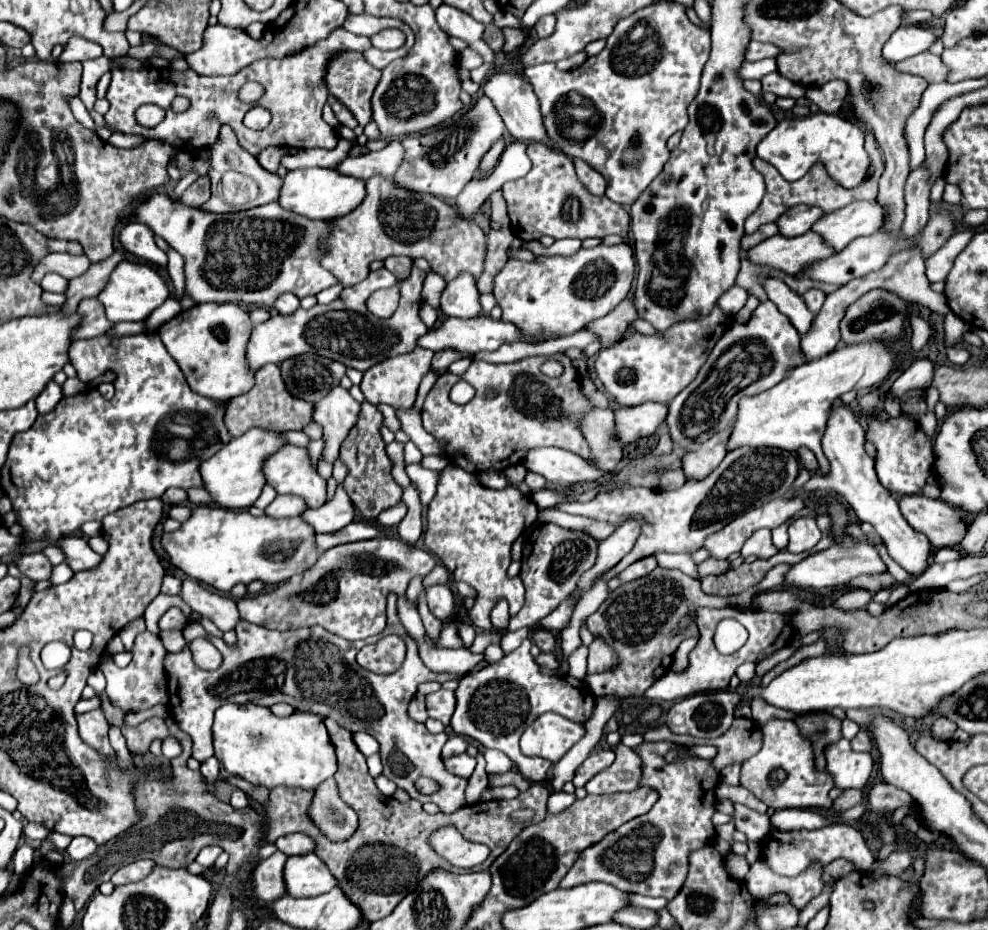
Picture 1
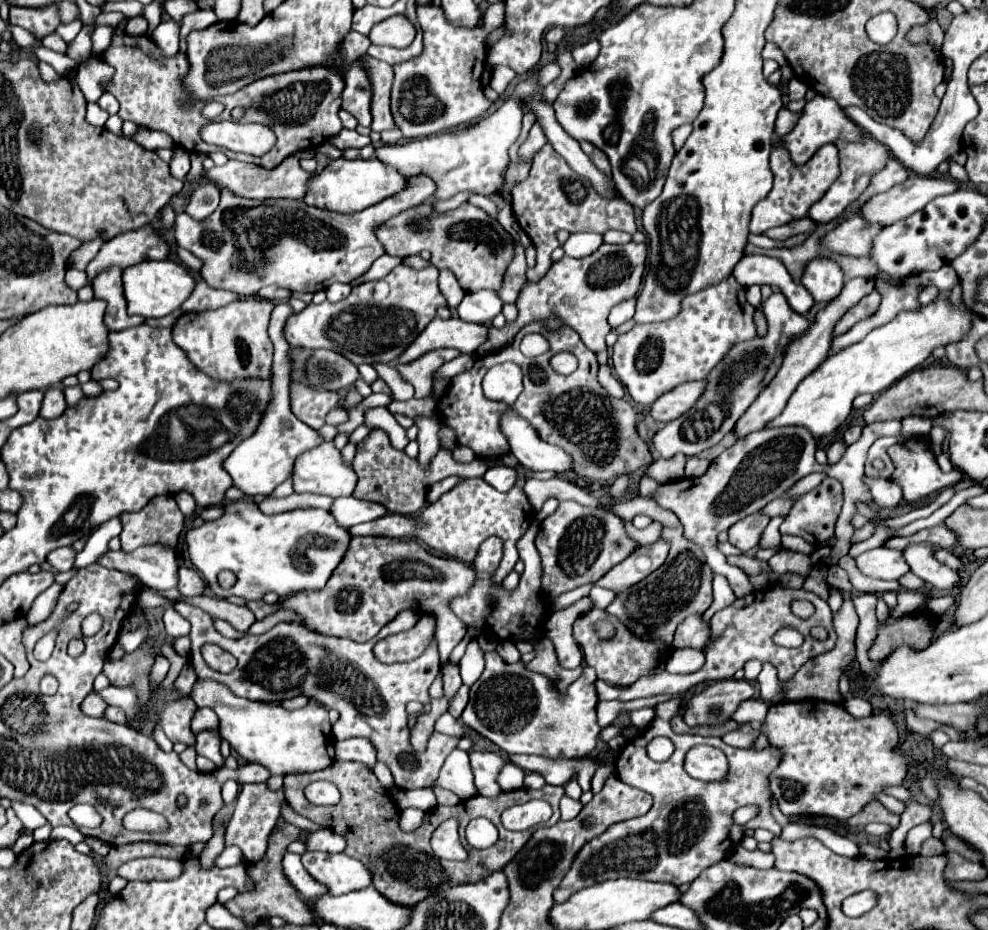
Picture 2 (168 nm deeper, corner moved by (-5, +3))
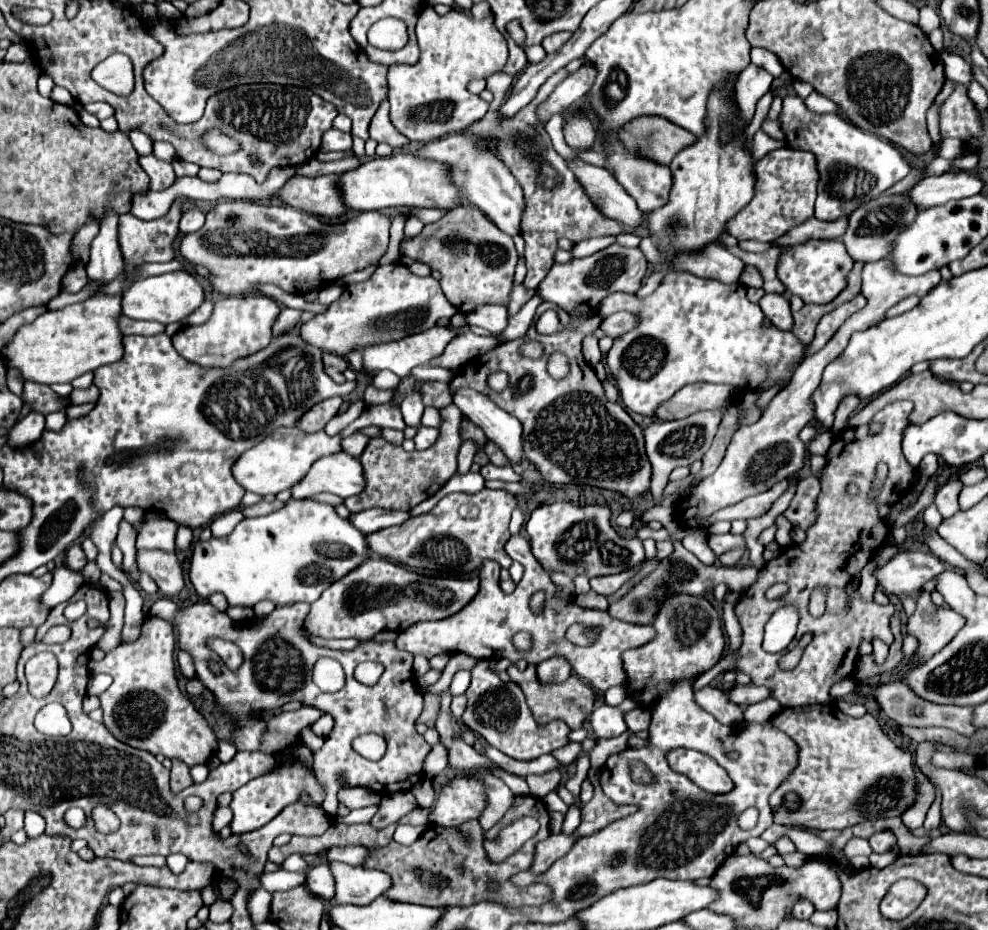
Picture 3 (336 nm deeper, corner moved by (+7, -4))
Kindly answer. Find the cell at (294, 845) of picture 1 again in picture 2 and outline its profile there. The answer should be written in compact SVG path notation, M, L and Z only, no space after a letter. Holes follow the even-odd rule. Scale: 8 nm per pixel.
M314 831L306 837L308 851L326 851L326 853L342 853L346 849L346 839L336 835L334 831Z

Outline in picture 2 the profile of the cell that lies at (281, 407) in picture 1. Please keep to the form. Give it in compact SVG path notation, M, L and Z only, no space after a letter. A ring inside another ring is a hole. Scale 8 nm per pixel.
M292 383L290 399L292 399L294 415L302 419L306 425L320 429L326 423L328 411L340 405L342 395L338 391L320 391L300 383Z

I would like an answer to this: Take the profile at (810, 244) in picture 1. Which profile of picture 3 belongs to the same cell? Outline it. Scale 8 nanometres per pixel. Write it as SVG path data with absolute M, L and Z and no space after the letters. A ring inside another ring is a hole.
M904 194L880 196L876 200L870 200L870 202L858 206L858 210L854 210L848 216L848 228L846 228L846 234L842 234L846 252L850 254L850 258L854 262L874 262L874 260L884 258L890 250L890 242L894 240L894 236L900 230L904 230L906 224L912 222L916 214L918 214L918 210L914 208L912 202L906 200Z

